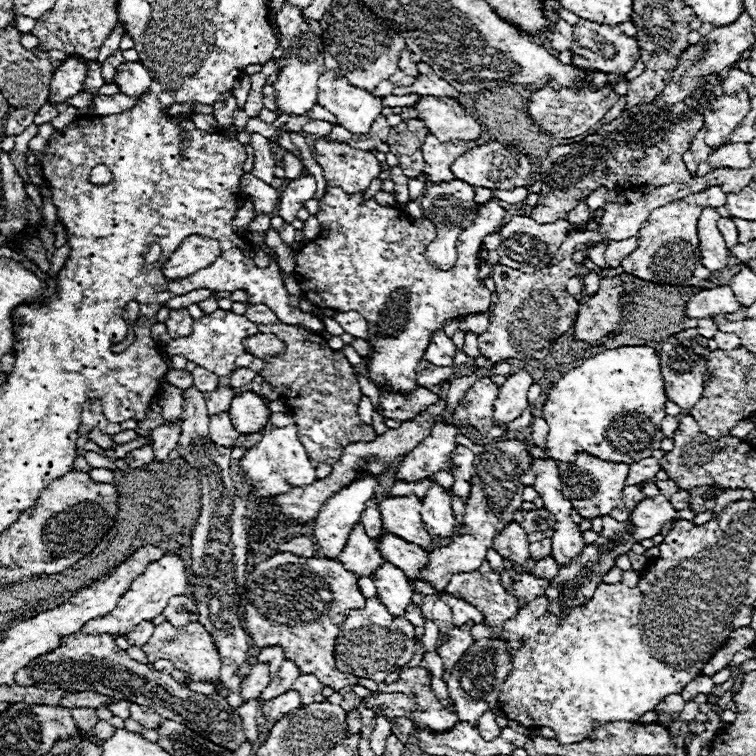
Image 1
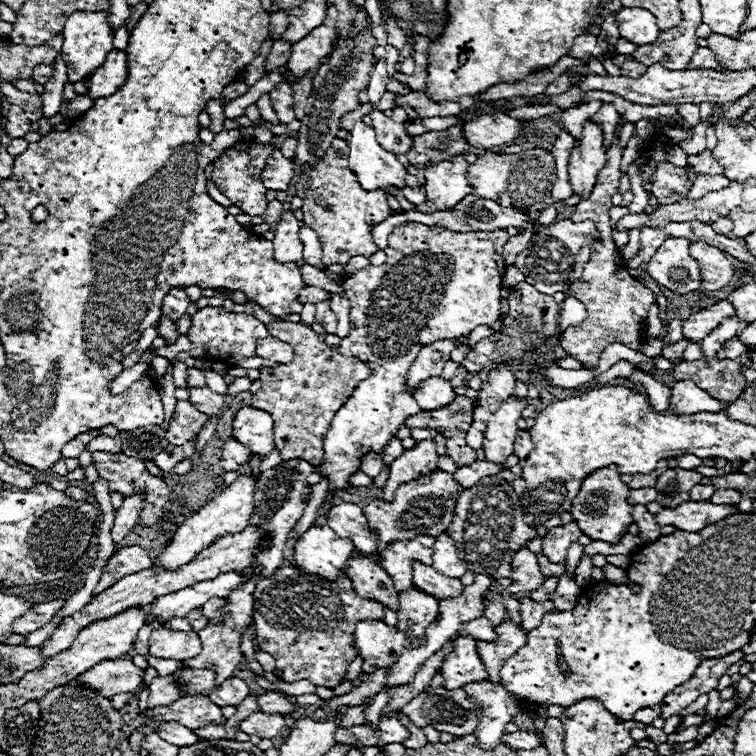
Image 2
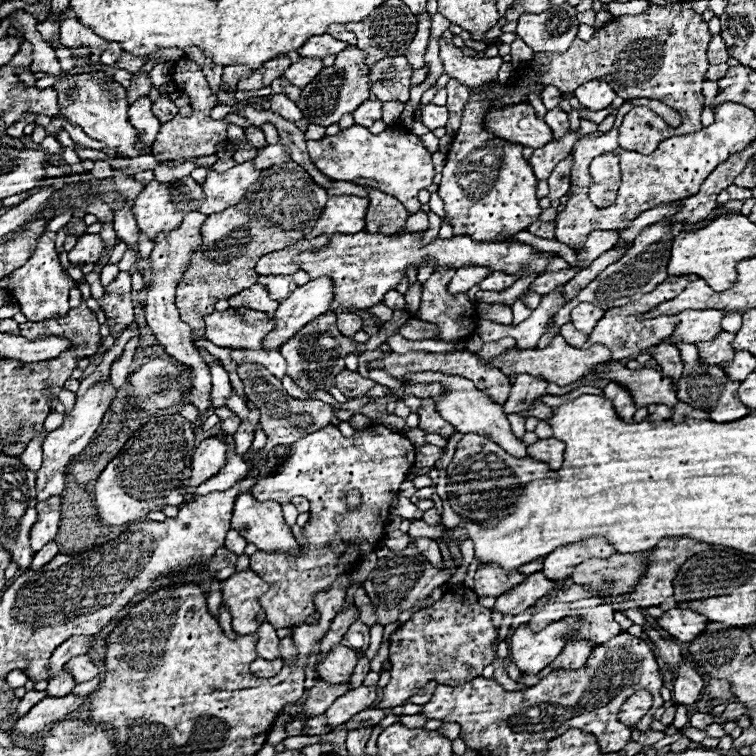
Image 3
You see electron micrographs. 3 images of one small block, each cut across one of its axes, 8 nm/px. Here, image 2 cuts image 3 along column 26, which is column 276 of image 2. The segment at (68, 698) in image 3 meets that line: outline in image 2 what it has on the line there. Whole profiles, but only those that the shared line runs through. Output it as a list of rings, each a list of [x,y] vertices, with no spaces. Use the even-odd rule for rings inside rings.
[[[252,712],[244,722],[240,722],[240,730],[246,734],[256,734],[260,738],[274,738],[286,726],[286,718],[282,714],[262,714]]]

